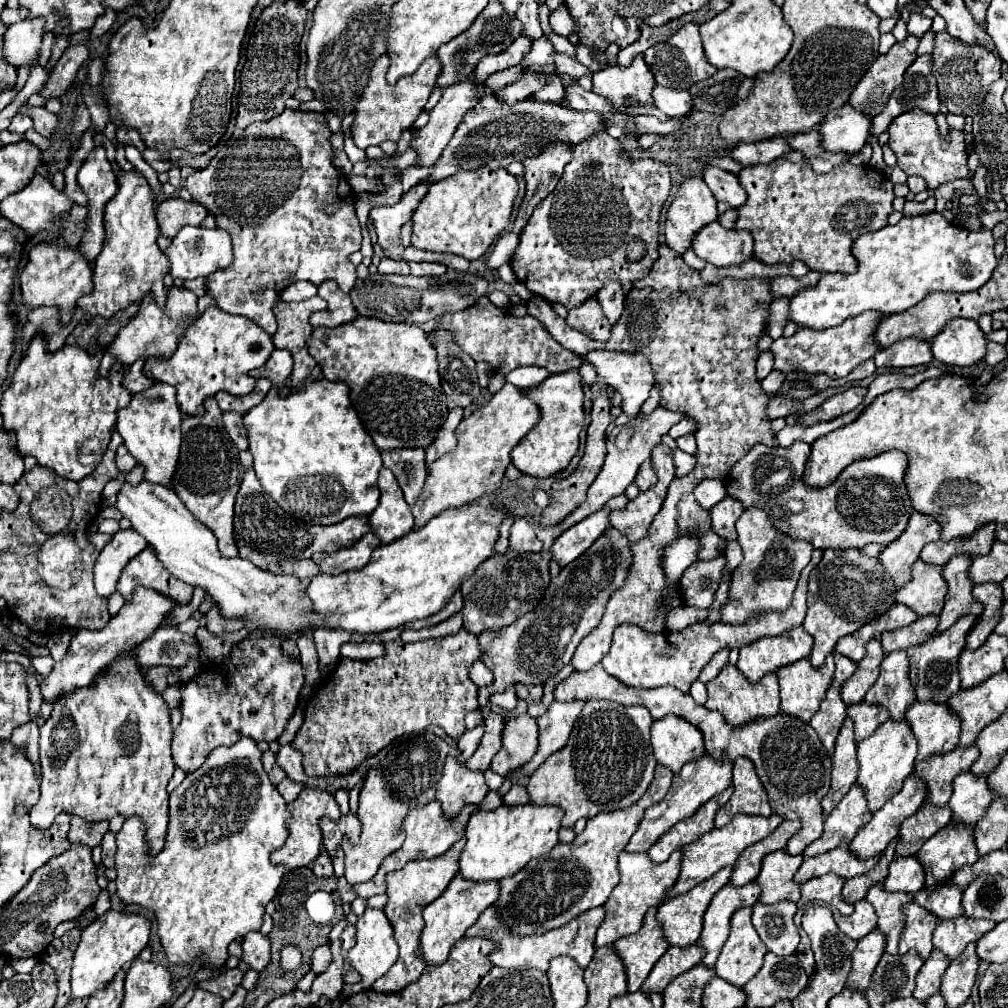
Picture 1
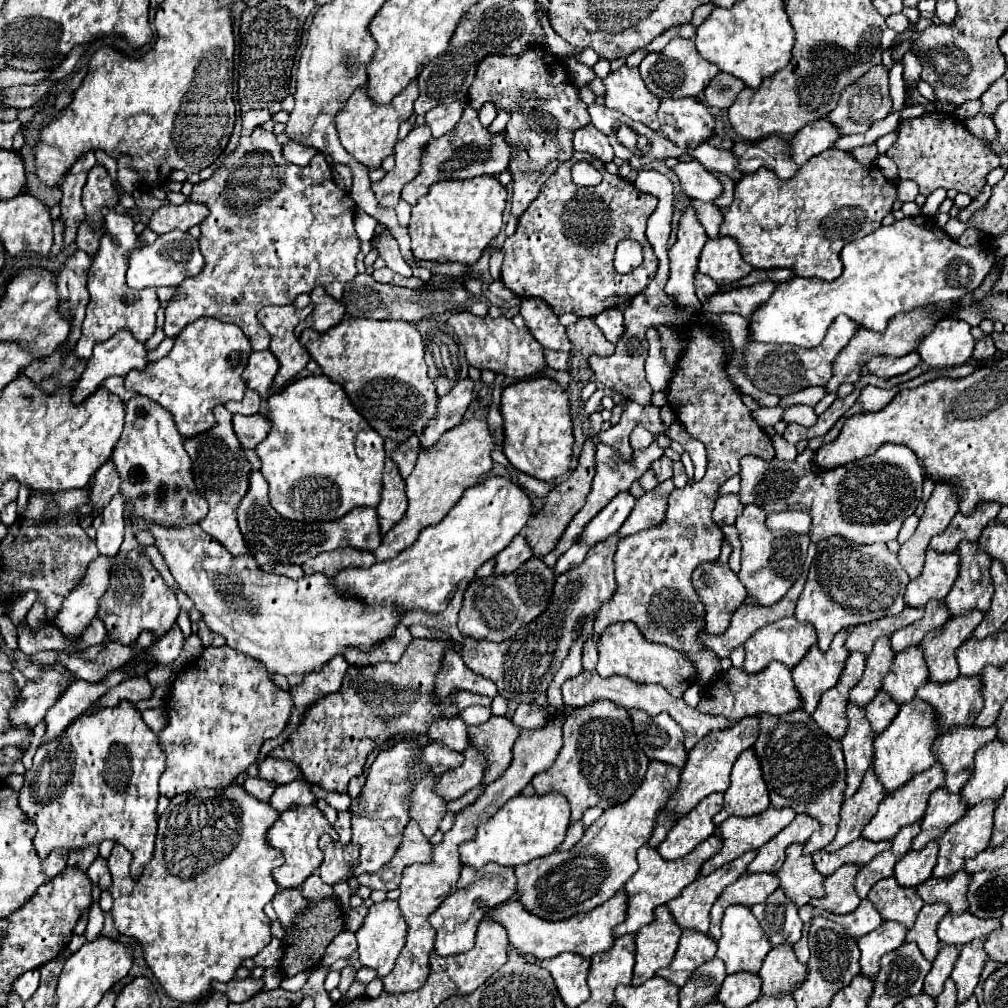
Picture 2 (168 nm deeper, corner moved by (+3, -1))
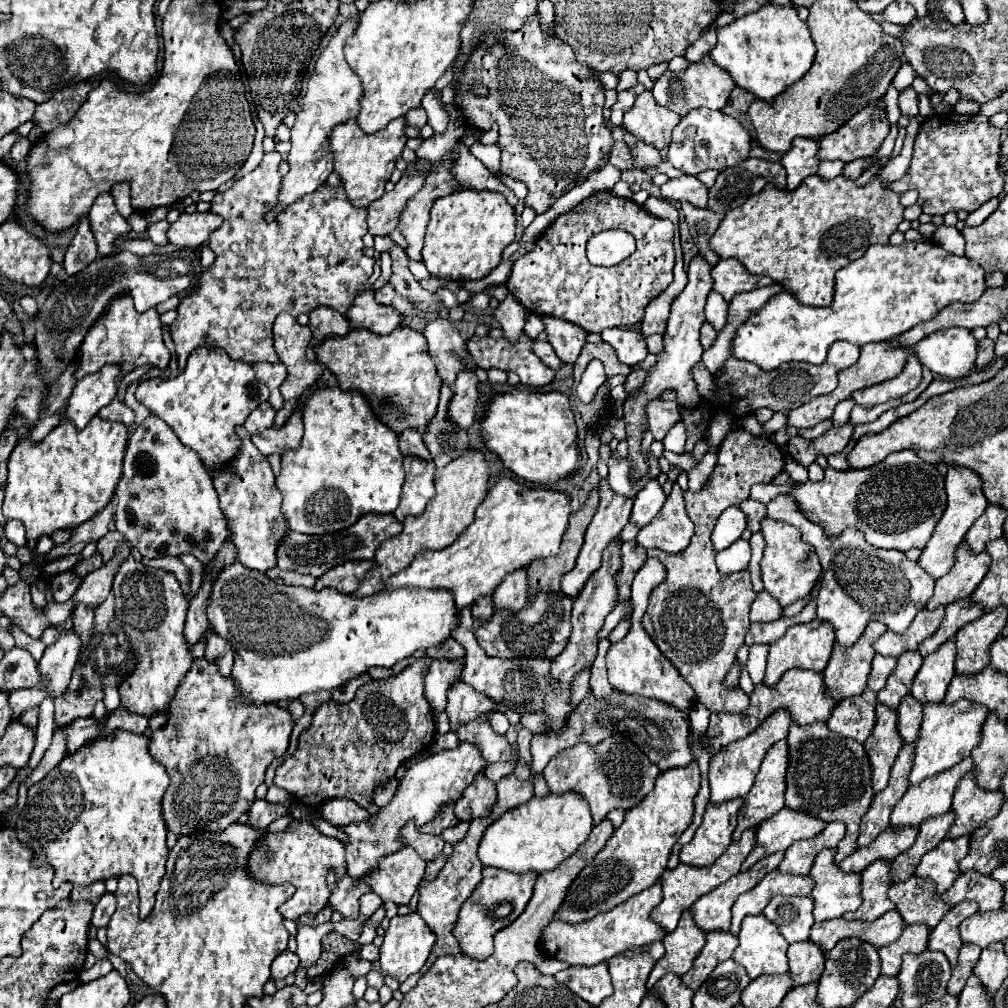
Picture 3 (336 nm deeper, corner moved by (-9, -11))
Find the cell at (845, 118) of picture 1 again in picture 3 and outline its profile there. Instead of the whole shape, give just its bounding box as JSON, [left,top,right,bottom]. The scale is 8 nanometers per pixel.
[780,140,818,190]

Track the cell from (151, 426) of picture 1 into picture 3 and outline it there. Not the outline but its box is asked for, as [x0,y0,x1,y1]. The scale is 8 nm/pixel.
[116,416,228,564]

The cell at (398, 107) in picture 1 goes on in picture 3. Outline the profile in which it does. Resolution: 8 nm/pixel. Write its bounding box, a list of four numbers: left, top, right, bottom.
[328,118,408,208]

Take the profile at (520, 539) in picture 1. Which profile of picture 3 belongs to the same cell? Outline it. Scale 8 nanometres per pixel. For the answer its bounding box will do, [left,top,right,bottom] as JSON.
[492,572,528,612]

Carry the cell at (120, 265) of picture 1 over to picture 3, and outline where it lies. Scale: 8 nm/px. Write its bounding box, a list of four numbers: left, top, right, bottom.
[74,296,170,380]

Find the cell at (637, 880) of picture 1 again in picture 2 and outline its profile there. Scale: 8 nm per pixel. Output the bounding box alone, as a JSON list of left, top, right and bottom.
[614,836,720,936]

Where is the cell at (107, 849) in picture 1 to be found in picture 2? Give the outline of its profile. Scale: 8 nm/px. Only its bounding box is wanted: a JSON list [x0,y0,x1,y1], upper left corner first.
[86,856,110,890]

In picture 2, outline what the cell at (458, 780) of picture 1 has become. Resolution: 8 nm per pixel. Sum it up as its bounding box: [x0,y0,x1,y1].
[410,772,448,838]

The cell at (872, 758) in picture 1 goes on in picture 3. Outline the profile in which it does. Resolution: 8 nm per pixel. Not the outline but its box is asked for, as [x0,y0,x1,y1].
[910,700,988,784]

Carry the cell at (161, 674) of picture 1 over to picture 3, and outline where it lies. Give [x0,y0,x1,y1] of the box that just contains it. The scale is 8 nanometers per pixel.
[66,718,104,756]

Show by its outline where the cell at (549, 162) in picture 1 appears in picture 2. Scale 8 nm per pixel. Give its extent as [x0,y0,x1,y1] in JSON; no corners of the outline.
[468,50,590,214]

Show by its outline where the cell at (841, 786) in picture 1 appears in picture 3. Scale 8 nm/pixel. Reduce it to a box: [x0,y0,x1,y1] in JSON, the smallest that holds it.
[864,704,904,790]

